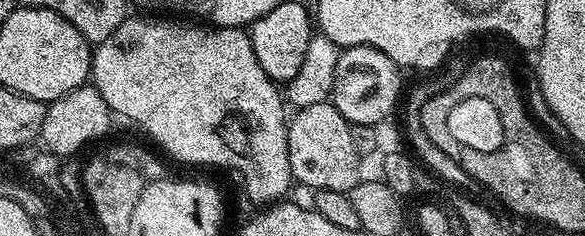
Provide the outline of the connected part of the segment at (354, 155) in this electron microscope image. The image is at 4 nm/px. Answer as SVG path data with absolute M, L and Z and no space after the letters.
M330 100L321 103L313 103L313 107L305 107L298 110L290 118L287 127L287 138L289 139L289 167L292 178L303 185L308 185L311 191L324 189L325 191L341 191L350 194L351 188L361 179L359 164L361 158L359 152L353 147L353 135L351 134L351 122L344 119L341 111L337 111Z

